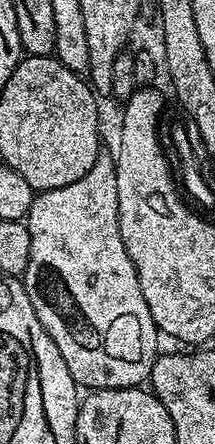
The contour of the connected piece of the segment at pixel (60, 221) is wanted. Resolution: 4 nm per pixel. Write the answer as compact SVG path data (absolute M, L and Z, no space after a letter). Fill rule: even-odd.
M112 154L98 155L95 165L79 177L79 181L71 181L71 185L42 191L34 194L33 204L27 216L27 226L31 233L31 261L27 261L27 269L23 276L25 292L31 297L31 305L39 317L45 332L55 341L63 361L67 361L67 369L71 377L85 389L100 389L102 387L140 387L146 382L153 368L153 363L158 357L157 339L159 332L153 323L151 313L147 309L147 301L143 301L143 289L139 289L139 277L135 273L135 265L131 265L131 257L127 257L127 249L123 245L123 237L119 229L119 201L117 200L117 165Z

